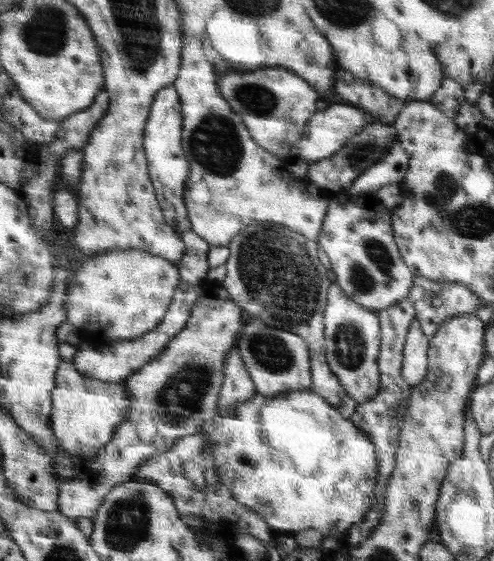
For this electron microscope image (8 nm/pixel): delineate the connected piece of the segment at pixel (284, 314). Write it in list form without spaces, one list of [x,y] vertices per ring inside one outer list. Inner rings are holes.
[[[252,224],[240,231],[228,245],[231,257],[224,264],[227,272],[222,285],[228,297],[235,299],[250,317],[274,328],[282,327],[307,340],[311,354],[312,389],[349,418],[355,413],[358,403],[347,394],[324,355],[322,311],[332,283],[328,269],[320,263],[317,244],[280,224]]]

